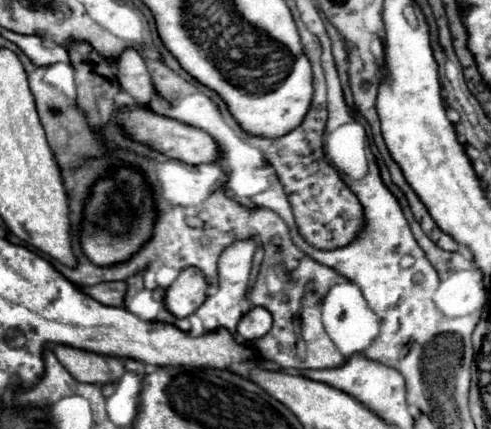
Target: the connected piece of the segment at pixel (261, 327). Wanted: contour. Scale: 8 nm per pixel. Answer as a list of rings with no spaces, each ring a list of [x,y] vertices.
[[[251,308],[239,322],[237,334],[243,336],[245,342],[253,342],[265,336],[271,330],[271,314],[265,308]]]

